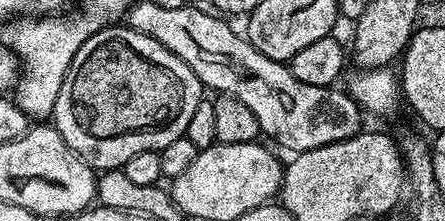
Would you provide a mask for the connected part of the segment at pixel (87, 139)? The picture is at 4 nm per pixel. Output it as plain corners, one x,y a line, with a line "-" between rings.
116,23
85,39
81,51
73,55
73,63
61,83
61,95
57,95
53,127
92,169
122,169
133,155
150,149
161,150
173,143
173,139
184,136
204,93
204,86
199,84
195,72
173,55
173,51
157,43
157,39
132,29
130,24

